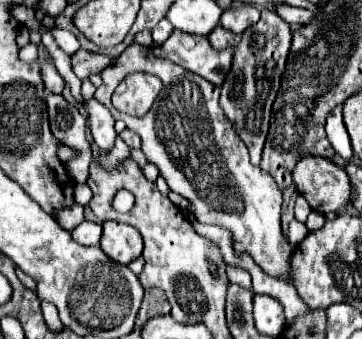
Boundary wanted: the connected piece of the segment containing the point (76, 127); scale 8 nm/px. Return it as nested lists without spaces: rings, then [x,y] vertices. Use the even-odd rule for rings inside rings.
[[[48,94],[46,96],[48,118],[52,134],[66,146],[76,148],[80,156],[68,162],[68,170],[76,182],[86,182],[88,168],[92,162],[90,142],[86,138],[86,120],[78,114],[78,108],[68,104],[62,94]],[[76,170],[76,172],[74,172]]]

